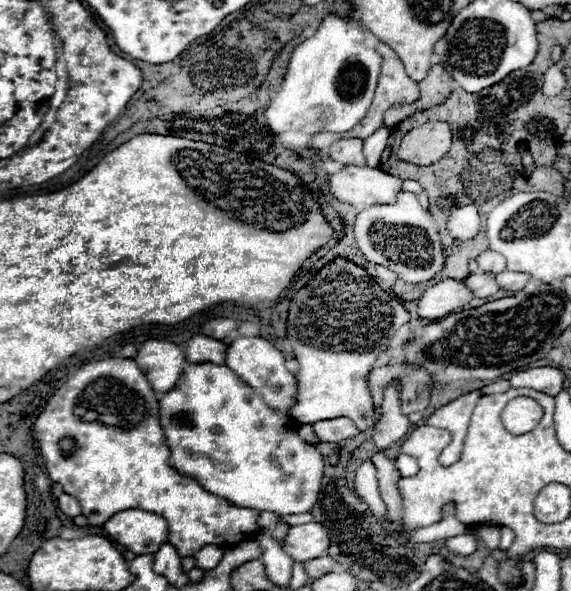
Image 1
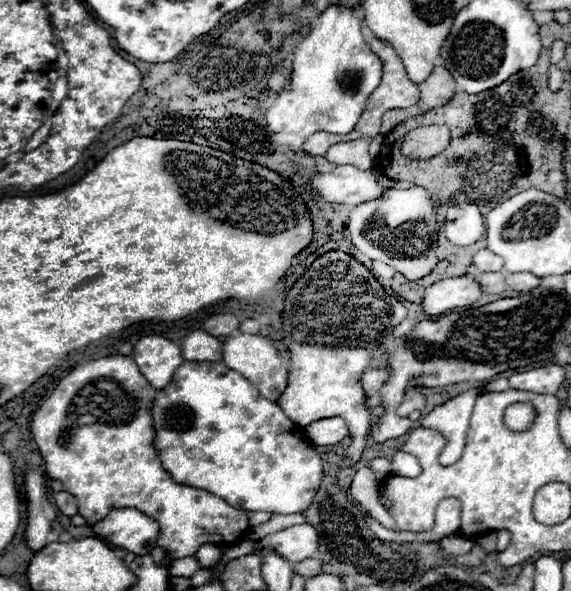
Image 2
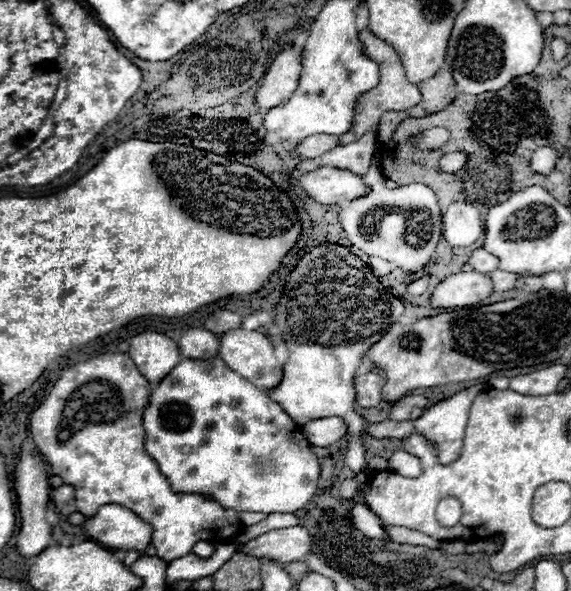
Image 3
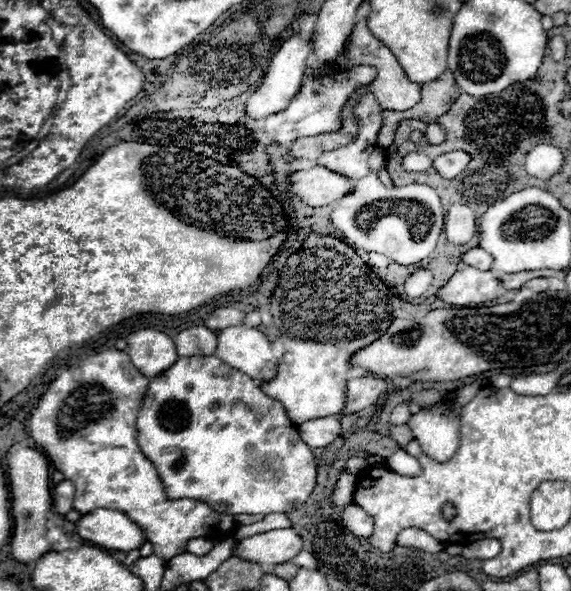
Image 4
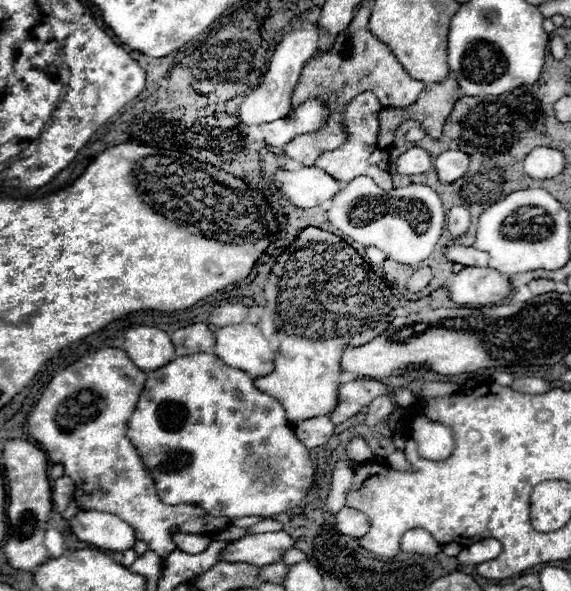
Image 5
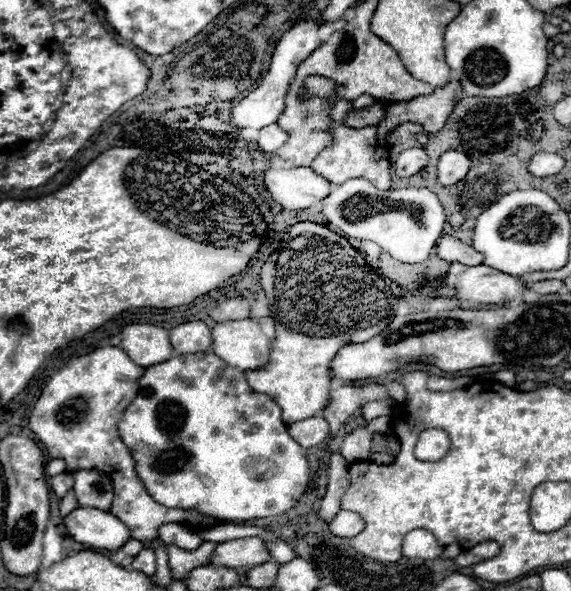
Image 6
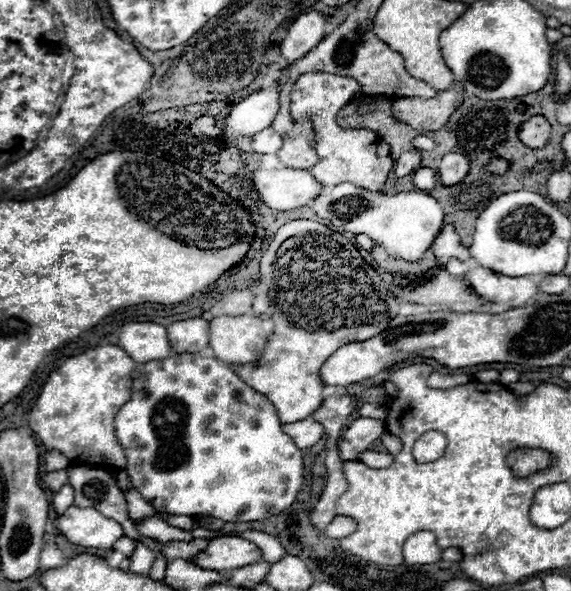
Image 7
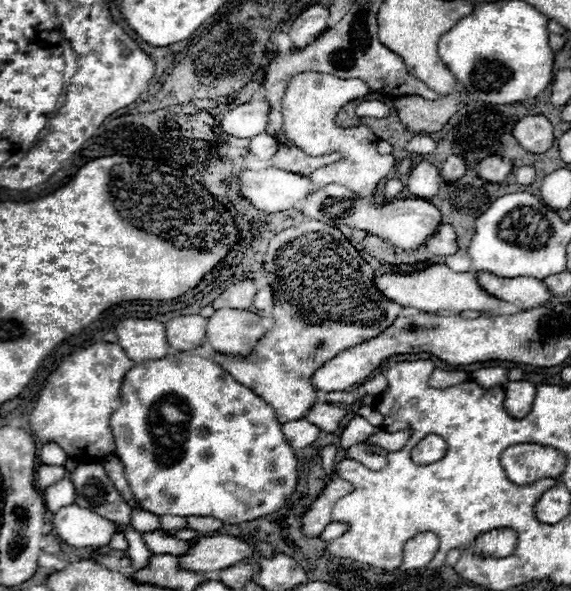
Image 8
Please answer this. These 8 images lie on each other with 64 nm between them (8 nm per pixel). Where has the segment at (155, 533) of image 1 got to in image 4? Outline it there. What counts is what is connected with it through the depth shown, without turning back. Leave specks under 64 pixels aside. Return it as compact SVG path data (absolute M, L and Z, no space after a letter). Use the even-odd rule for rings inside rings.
M98 508L90 514L84 514L76 526L84 540L110 550L138 550L146 542L142 528L128 520L128 516L120 510Z

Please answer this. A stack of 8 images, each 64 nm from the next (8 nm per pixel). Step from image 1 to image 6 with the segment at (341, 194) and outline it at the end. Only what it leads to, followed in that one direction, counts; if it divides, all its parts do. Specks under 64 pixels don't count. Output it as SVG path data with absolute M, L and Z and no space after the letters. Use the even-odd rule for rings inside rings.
M292 168L264 172L264 184L272 198L290 210L304 210L322 202L330 192L332 184L316 174L312 168Z

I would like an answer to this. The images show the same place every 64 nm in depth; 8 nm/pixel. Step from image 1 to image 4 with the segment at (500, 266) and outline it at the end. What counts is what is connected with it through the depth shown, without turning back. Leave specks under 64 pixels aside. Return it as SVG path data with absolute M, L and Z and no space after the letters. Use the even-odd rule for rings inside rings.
M472 248L466 254L462 254L462 262L468 266L474 266L474 268L480 268L480 270L492 270L494 258L488 252L484 252L482 248Z

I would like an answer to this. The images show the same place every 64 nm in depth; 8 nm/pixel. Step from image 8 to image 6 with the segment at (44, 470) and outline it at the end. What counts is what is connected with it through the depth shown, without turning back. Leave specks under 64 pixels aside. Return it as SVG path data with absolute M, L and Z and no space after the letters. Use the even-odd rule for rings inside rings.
M62 472L58 476L48 478L48 484L50 484L50 490L52 490L52 498L60 502L66 496L66 492L74 488L74 478L68 472Z

